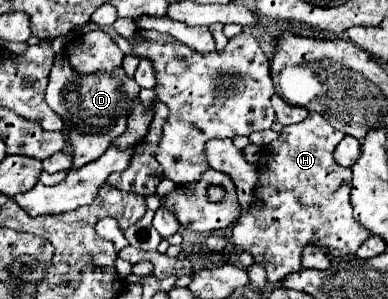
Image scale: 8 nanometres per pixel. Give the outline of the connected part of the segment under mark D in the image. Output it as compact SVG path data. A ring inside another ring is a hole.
M62 53L56 55L56 61L50 73L46 103L66 121L64 131L68 135L68 143L74 153L76 169L104 155L110 143L126 131L130 107L134 99L138 99L138 91L140 91L138 83L132 77L128 77L122 67L116 67L110 73L98 71L90 75L80 75L70 65L68 55L62 55Z

